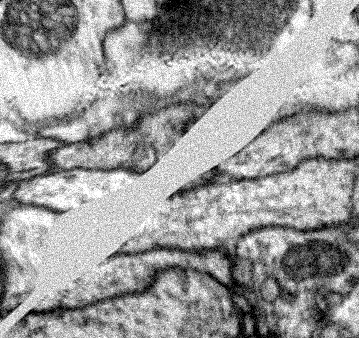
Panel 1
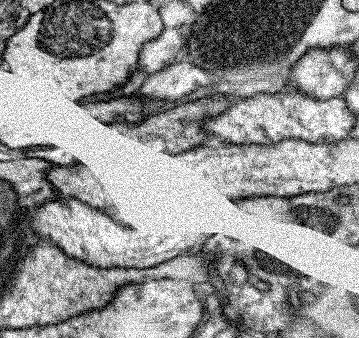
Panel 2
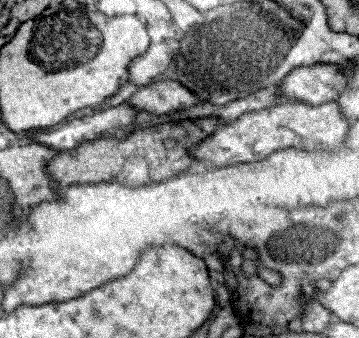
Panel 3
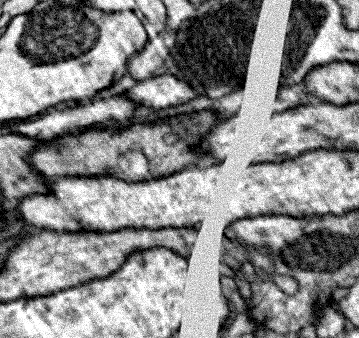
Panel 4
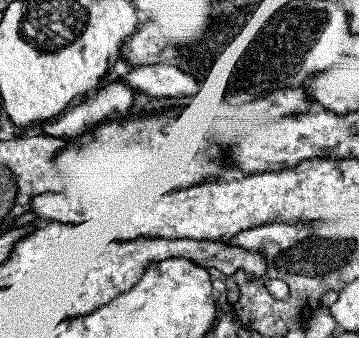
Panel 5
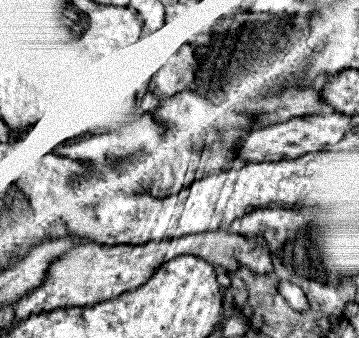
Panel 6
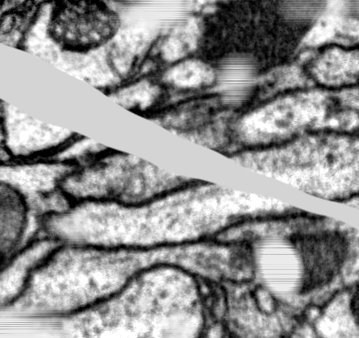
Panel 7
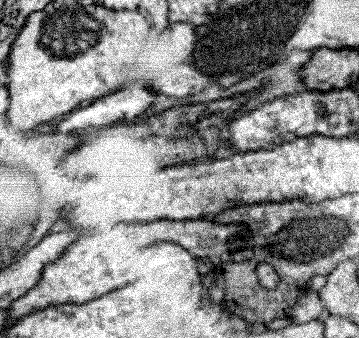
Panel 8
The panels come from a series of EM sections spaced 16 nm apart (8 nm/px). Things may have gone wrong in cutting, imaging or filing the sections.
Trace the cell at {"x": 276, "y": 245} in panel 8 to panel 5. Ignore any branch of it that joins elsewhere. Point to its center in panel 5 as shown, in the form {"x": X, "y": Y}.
{"x": 314, "y": 257}

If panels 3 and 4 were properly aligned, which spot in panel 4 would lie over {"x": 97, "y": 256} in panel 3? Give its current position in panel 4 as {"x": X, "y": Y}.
{"x": 75, "y": 258}

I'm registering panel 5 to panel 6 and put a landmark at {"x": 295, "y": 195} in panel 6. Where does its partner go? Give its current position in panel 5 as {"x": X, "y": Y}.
{"x": 301, "y": 210}

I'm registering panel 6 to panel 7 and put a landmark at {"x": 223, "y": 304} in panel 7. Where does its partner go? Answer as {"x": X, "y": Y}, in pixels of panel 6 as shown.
{"x": 245, "y": 297}

